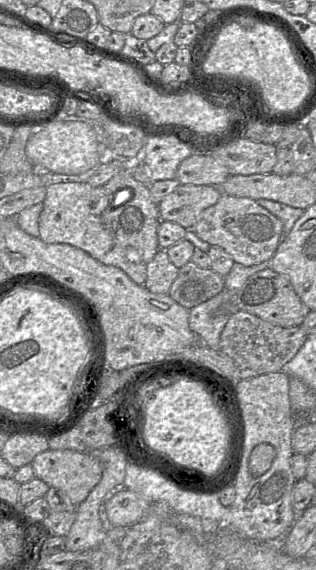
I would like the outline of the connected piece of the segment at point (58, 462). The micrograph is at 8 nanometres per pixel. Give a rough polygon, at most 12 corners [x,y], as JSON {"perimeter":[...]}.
{"perimeter":[[76,450],[37,454],[34,476],[78,506],[100,482],[100,460]]}

